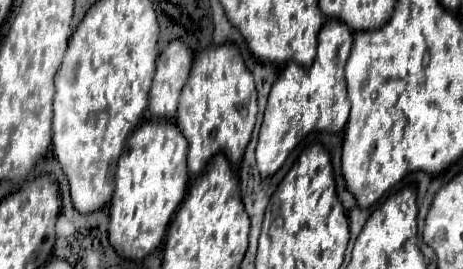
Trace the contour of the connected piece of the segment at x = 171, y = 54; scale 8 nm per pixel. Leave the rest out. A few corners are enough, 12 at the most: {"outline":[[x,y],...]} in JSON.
{"outline":[[169,42],[157,60],[151,118],[175,120],[193,52]]}

